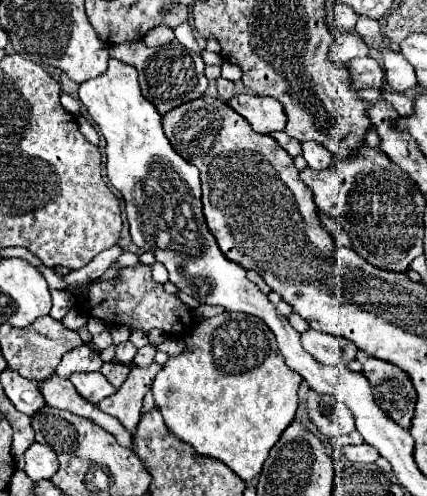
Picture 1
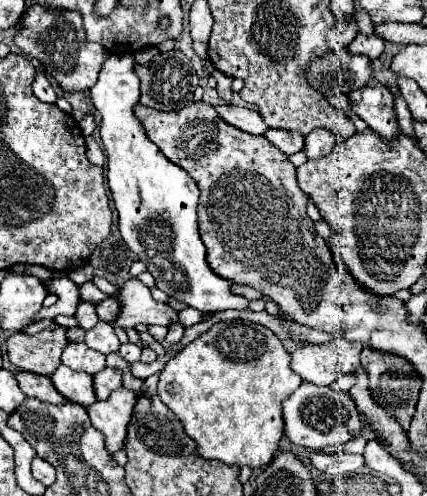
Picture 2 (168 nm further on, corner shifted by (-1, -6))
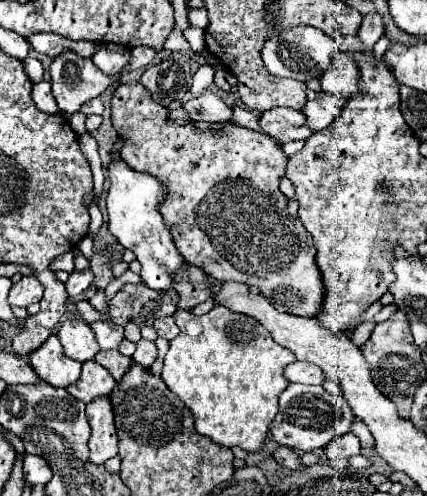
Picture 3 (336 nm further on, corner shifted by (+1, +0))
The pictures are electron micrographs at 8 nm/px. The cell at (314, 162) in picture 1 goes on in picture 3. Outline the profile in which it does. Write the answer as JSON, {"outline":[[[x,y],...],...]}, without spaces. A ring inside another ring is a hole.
{"outline":[[[322,92],[322,96],[318,100],[306,102],[304,114],[308,118],[308,128],[312,132],[328,130],[330,124],[334,122],[334,118],[340,114],[342,104],[344,102],[340,98],[334,98],[334,94],[326,94],[326,92]]]}

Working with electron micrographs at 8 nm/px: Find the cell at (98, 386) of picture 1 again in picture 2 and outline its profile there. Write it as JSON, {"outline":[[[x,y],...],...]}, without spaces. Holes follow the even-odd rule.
{"outline":[[[60,364],[50,380],[52,380],[54,388],[70,402],[76,402],[82,406],[90,406],[92,402],[96,402],[90,374],[76,372],[76,370]]]}

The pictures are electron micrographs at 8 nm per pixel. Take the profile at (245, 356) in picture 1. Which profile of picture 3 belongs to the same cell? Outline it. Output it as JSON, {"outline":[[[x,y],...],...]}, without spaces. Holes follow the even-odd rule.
{"outline":[[[214,306],[204,316],[194,316],[186,310],[176,310],[172,316],[180,328],[180,334],[170,342],[170,350],[164,358],[162,380],[170,392],[190,408],[196,432],[228,448],[238,446],[246,452],[260,450],[266,442],[270,430],[268,426],[278,414],[278,396],[288,386],[284,366],[296,360],[294,354],[290,354],[290,350],[284,346],[278,346],[256,318],[232,312],[226,306]]]}

